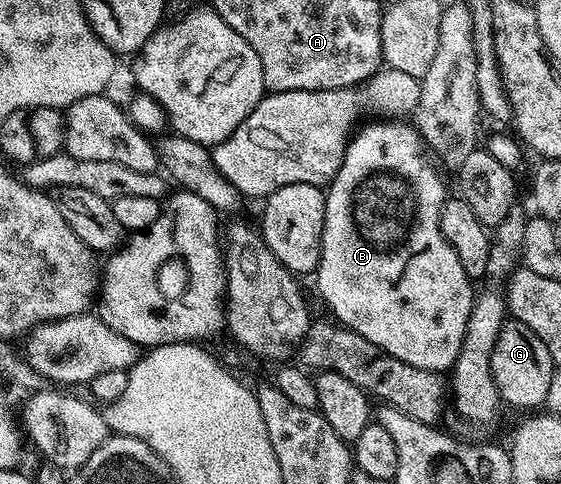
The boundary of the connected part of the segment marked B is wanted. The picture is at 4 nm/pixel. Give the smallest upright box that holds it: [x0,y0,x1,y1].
[316,121,476,372]

